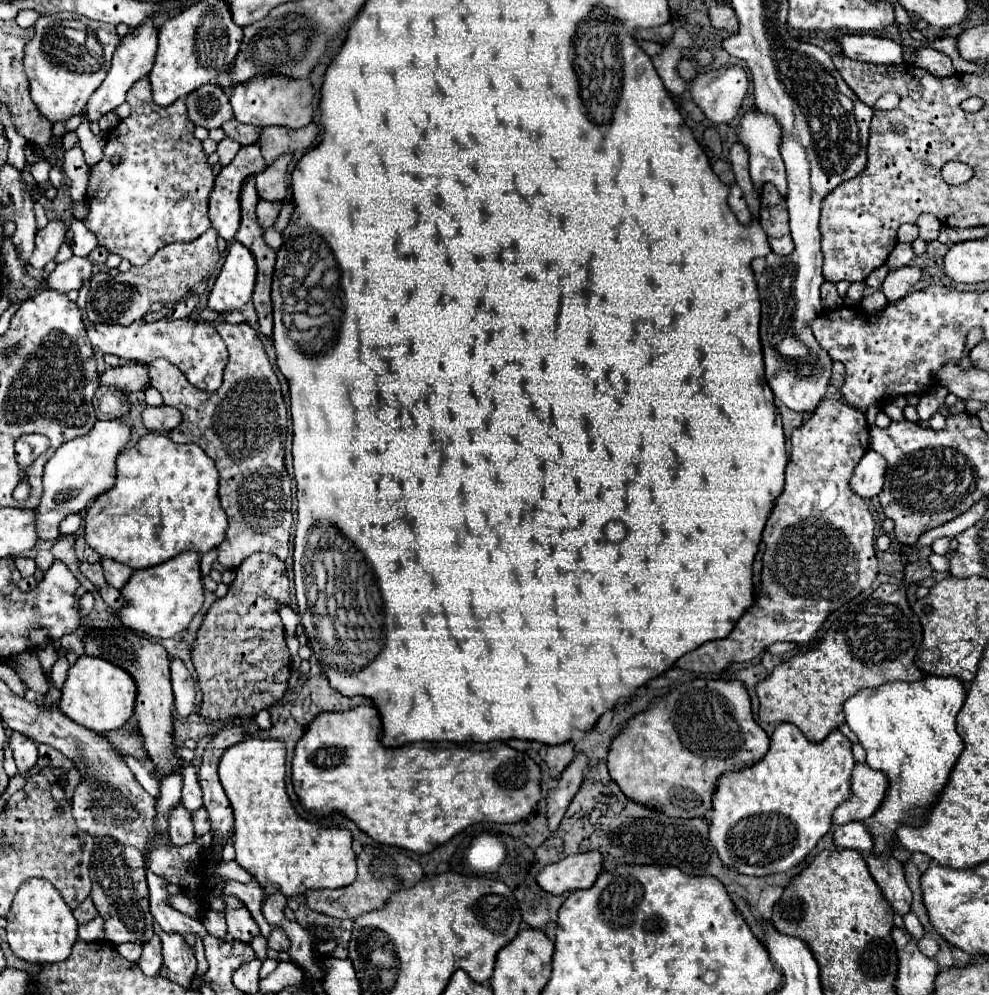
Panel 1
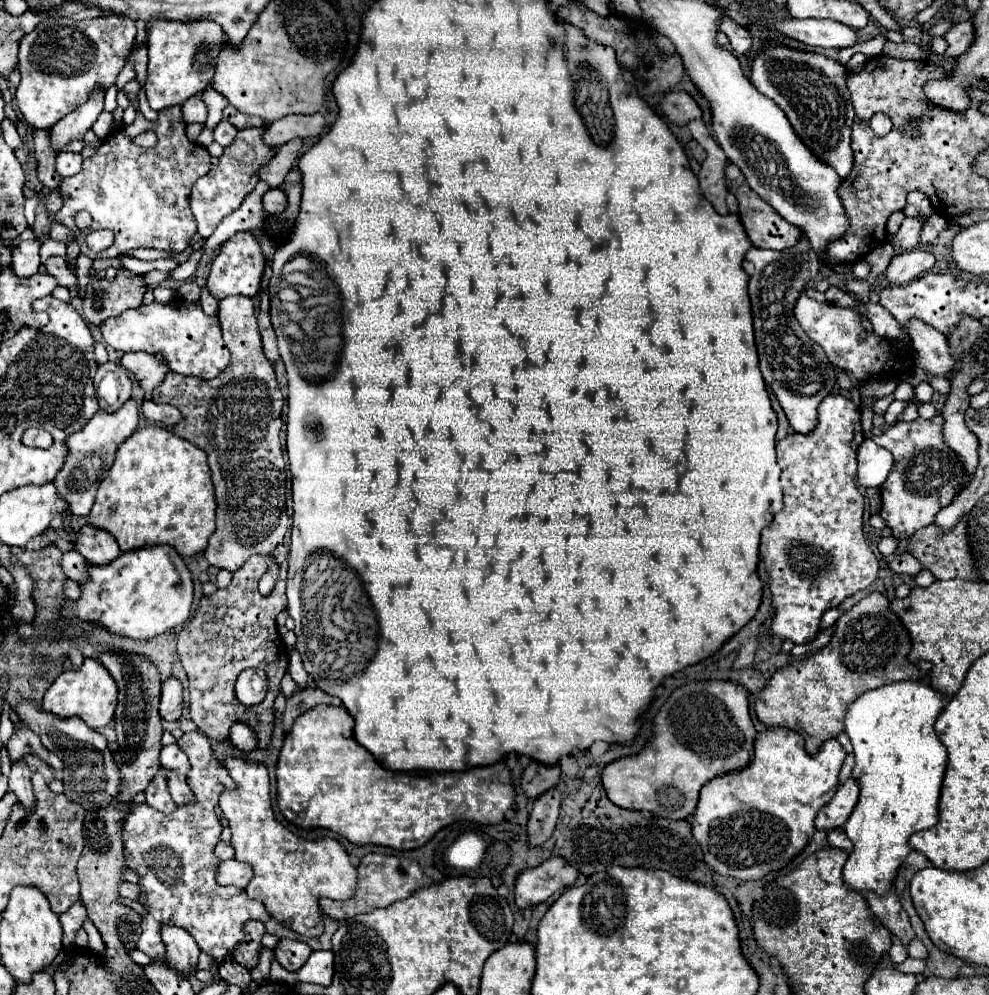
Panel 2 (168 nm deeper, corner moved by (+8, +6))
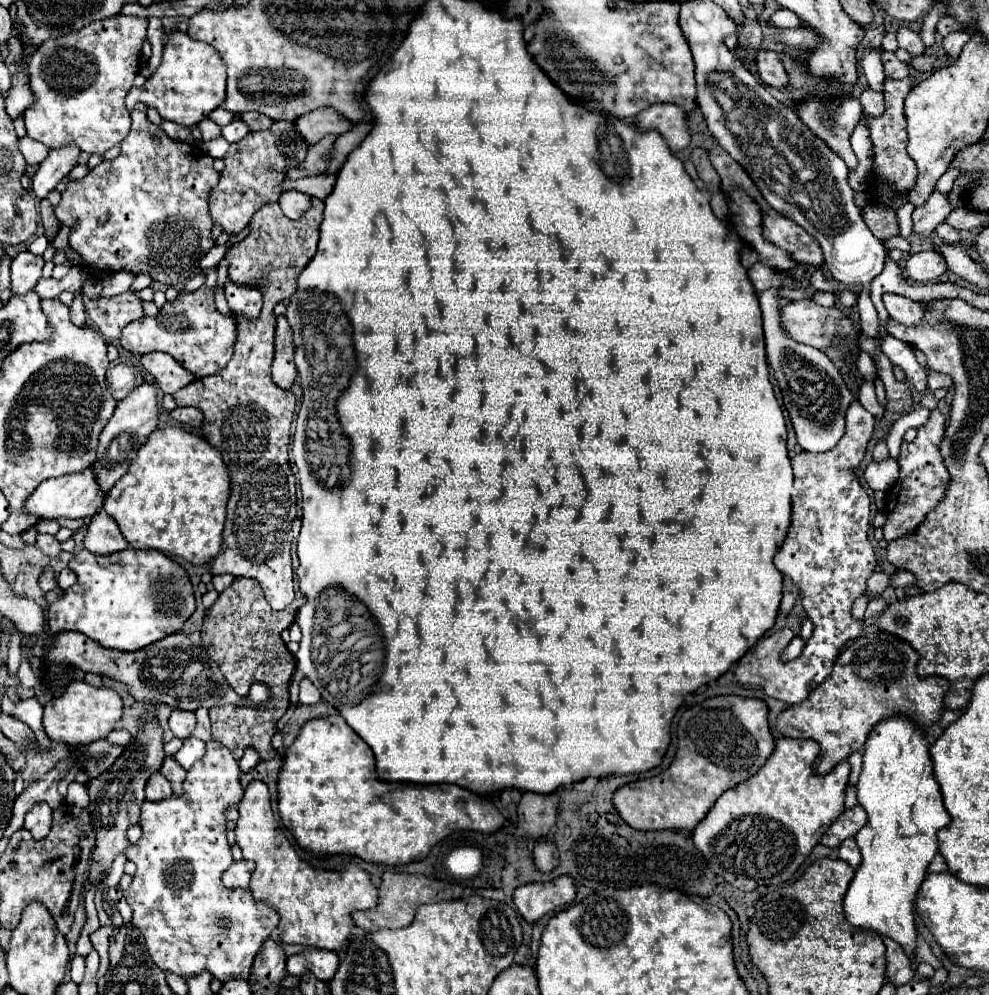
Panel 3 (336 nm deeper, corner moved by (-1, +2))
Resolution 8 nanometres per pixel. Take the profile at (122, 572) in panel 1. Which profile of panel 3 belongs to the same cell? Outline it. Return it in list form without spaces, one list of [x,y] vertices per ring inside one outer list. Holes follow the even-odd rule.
[[[99,511],[87,527],[83,547],[95,555],[111,555],[121,549],[129,549],[129,543],[121,535],[117,523],[107,513]]]

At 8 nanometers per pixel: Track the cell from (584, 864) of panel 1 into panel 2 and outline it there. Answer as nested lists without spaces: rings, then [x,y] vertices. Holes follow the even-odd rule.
[[[552,857],[540,867],[524,869],[514,885],[514,903],[520,909],[540,905],[556,891],[572,887],[578,879],[578,871],[562,857]]]

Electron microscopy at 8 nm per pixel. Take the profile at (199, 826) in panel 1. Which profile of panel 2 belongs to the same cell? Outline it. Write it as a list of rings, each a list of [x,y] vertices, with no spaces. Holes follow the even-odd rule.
[[[166,771],[166,779],[168,779],[170,795],[172,795],[172,799],[174,799],[176,805],[186,805],[186,803],[194,801],[194,795],[192,795],[190,787],[186,785],[186,777],[180,777],[178,773]]]

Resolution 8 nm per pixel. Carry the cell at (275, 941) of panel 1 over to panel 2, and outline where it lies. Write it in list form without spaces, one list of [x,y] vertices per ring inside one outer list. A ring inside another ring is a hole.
[[[282,939],[280,945],[276,947],[276,961],[290,973],[296,973],[306,959],[310,957],[312,949],[302,941],[290,941],[290,939]]]

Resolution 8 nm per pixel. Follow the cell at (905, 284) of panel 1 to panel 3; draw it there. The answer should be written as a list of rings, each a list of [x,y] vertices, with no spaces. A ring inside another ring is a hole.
[[[923,251],[923,253],[915,253],[907,259],[907,279],[913,283],[927,283],[937,279],[939,275],[943,275],[947,269],[945,259],[941,257],[941,253],[935,251]]]

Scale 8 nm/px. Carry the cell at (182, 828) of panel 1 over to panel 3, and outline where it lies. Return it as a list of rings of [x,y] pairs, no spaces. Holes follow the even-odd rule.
[[[155,773],[149,781],[147,781],[147,799],[149,801],[163,801],[163,799],[169,799],[173,795],[171,791],[171,785],[169,781],[165,781],[165,777],[161,773]]]

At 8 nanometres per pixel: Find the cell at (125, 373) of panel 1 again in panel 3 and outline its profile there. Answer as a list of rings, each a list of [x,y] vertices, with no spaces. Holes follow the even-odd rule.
[[[147,353],[139,361],[143,369],[155,377],[163,393],[175,393],[195,379],[187,369],[181,369],[181,365],[177,365],[177,361],[165,353]]]

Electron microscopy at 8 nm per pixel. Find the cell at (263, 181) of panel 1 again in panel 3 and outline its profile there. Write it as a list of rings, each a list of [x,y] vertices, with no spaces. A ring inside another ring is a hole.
[[[323,137],[319,143],[311,145],[305,161],[299,167],[293,167],[287,171],[287,179],[301,179],[301,177],[311,177],[311,175],[323,173],[327,169],[325,157],[329,155],[333,141],[335,141],[335,137]]]

